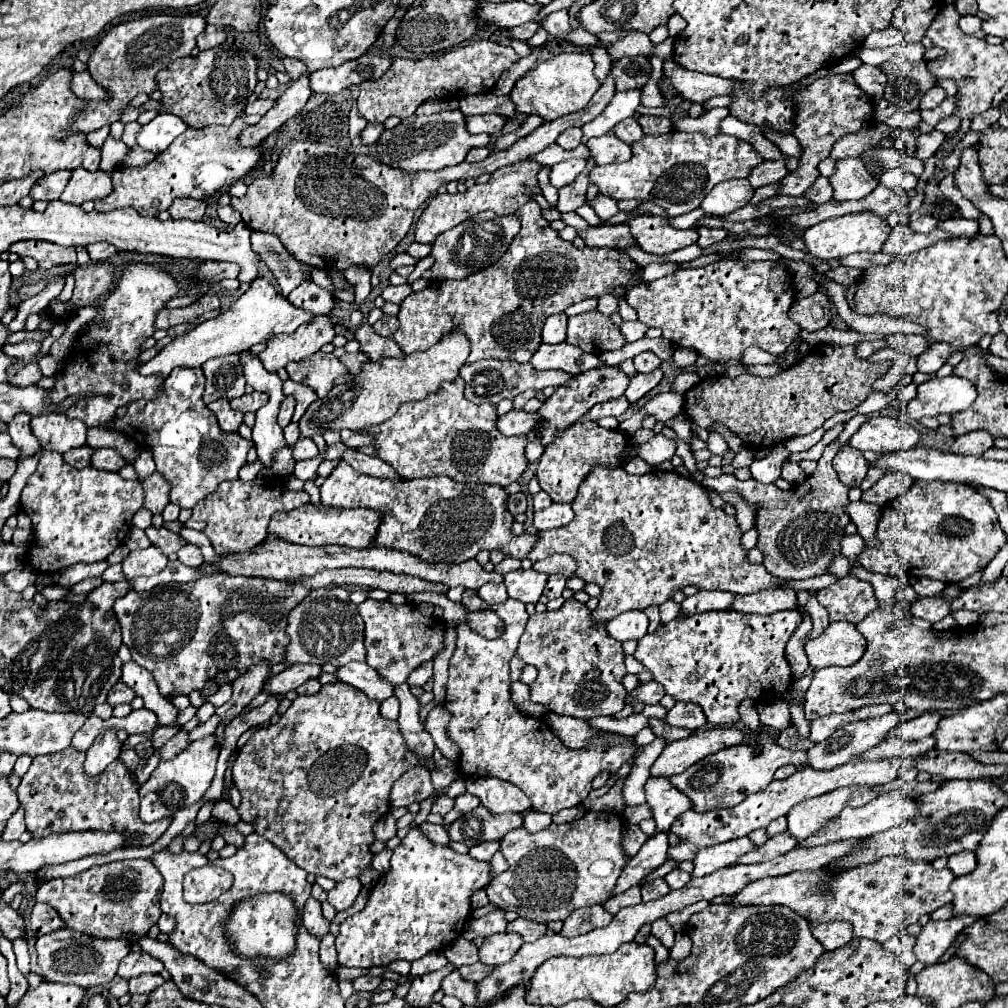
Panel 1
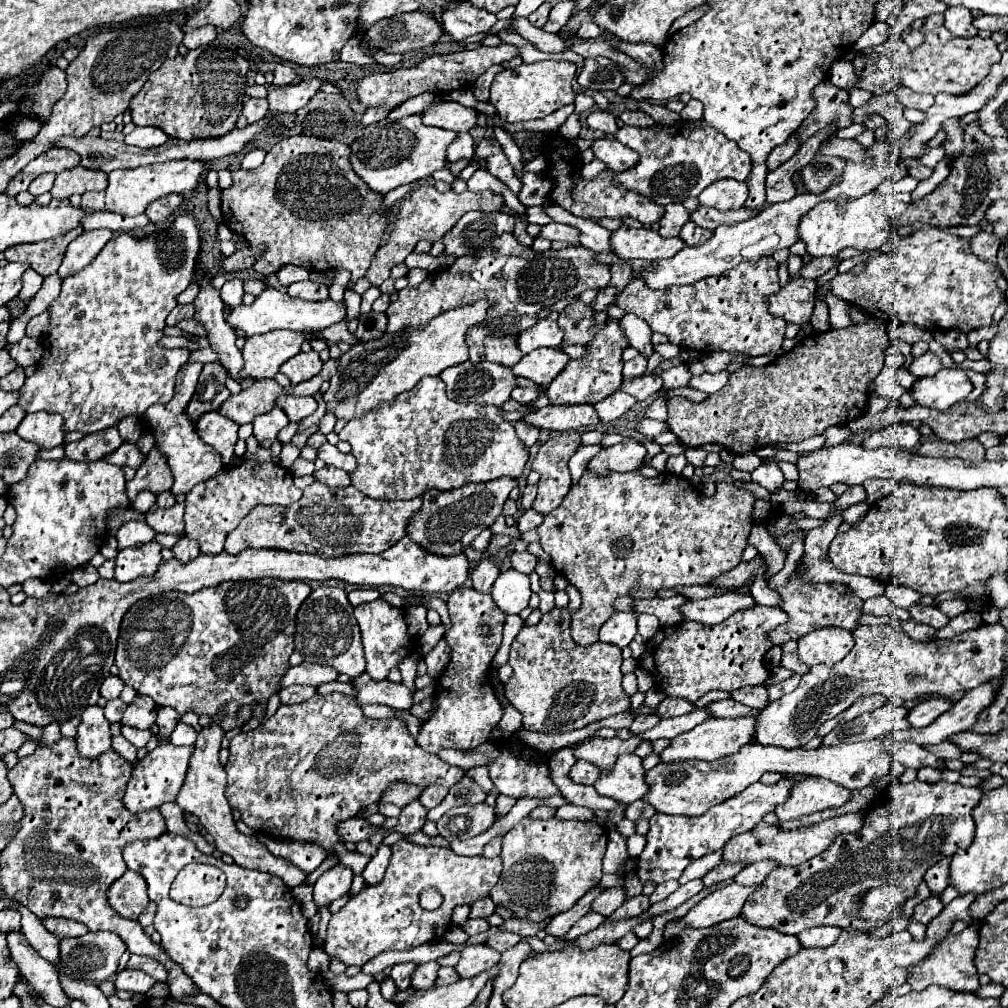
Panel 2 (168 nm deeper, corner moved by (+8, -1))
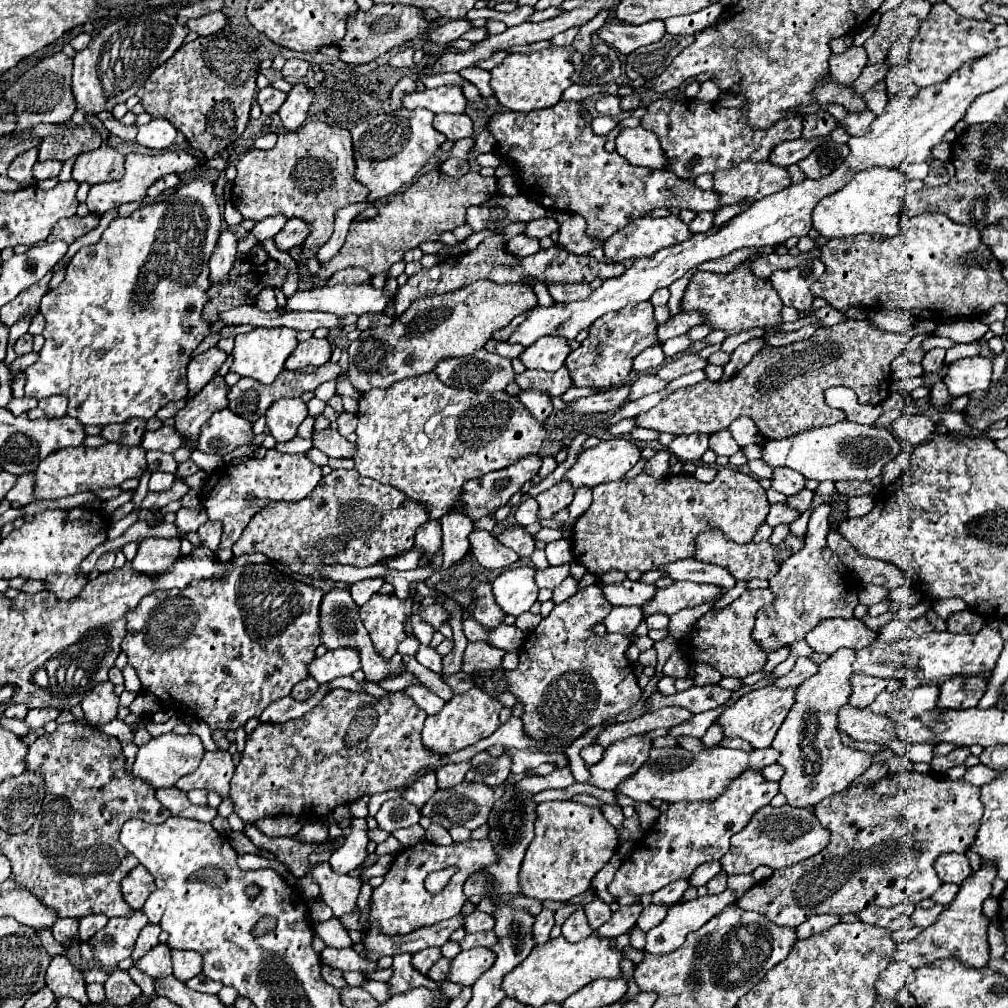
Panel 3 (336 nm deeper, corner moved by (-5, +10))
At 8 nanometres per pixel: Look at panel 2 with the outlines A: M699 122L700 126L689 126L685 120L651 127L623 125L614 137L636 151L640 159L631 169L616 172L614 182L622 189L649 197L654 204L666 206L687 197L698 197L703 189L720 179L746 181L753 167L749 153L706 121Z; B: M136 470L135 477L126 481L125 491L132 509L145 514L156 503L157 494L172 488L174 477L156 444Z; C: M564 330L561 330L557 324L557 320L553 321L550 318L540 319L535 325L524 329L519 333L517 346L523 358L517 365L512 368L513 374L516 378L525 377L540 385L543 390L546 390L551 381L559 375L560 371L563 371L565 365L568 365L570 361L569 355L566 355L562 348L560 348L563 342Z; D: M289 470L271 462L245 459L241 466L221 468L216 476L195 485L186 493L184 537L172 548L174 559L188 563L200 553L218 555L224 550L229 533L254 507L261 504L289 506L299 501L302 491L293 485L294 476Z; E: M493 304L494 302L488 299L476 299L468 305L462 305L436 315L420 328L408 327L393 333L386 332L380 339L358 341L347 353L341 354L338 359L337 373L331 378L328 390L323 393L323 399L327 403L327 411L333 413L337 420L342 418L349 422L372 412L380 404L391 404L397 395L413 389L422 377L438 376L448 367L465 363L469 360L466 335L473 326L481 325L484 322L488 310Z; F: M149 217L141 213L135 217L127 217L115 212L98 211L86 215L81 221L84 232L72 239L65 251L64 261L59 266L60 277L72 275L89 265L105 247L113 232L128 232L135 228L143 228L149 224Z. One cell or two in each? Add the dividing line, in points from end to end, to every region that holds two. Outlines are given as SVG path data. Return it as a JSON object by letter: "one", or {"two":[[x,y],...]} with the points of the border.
{"A":"one","B":{"two":[[156,494],[144,488],[134,498],[131,505]]},"C":{"two":[[559,348],[541,346],[524,354]]},"D":{"two":[[184,536],[189,536],[195,540],[200,552]]},"E":"one","F":{"two":[[84,232],[101,227],[106,227],[112,232]]}}

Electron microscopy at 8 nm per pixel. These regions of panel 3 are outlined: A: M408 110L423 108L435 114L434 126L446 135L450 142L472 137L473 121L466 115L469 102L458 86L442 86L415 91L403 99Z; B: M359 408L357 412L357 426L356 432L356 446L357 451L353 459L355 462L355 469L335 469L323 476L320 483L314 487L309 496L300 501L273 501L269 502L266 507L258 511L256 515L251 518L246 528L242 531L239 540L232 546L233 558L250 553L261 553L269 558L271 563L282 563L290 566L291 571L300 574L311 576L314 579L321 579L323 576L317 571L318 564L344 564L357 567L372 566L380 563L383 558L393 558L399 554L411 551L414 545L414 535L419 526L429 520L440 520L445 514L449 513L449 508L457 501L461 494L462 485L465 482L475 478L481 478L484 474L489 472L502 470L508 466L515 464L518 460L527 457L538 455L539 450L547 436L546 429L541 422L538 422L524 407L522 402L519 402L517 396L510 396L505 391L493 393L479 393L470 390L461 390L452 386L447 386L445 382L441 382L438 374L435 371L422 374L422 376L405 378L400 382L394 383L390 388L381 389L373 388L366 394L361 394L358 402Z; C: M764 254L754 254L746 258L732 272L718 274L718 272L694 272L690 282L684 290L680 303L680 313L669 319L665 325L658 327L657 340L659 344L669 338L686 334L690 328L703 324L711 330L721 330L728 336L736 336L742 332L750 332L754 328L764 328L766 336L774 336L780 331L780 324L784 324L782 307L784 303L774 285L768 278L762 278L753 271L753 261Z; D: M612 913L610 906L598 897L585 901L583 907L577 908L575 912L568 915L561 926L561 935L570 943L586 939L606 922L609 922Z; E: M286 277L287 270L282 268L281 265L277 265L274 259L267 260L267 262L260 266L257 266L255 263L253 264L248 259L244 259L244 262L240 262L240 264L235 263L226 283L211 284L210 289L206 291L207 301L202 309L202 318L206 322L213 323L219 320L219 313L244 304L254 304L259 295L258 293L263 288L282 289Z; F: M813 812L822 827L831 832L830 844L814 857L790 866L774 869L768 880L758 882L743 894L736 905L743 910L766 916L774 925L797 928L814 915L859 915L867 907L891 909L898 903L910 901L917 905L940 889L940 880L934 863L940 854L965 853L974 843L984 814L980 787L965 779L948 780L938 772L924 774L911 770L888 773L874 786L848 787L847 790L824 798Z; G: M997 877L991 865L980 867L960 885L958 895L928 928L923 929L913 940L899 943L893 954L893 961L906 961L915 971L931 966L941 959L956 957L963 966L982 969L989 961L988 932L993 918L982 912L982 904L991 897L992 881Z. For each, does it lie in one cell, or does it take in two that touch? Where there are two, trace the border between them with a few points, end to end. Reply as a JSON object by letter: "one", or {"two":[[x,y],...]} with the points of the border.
{"A":{"two":[[464,113],[438,113],[435,115]]},"B":{"two":[[354,469],[363,476],[387,483],[411,499],[422,502],[428,509],[430,519]]},"C":{"two":[[681,311],[696,310],[701,315],[703,323]]},"D":{"two":[[583,907],[587,924],[593,932]]},"E":"one","F":"one","G":"one"}

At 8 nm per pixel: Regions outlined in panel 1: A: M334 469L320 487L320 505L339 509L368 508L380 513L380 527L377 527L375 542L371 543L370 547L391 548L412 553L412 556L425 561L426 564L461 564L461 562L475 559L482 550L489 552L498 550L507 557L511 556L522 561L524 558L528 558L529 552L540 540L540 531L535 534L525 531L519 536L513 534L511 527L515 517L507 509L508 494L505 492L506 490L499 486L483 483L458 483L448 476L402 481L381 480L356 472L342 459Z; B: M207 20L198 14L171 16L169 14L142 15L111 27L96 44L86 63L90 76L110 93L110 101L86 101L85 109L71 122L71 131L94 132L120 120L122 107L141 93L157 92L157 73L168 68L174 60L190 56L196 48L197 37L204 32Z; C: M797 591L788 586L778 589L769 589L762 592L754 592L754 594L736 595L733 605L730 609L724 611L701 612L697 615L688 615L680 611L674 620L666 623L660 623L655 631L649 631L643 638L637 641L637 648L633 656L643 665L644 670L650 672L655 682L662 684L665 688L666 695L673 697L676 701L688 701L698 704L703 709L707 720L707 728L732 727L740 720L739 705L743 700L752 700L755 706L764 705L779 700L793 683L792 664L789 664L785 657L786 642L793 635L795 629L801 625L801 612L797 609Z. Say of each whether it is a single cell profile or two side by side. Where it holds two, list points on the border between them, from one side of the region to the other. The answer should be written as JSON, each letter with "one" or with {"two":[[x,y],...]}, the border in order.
{"A":"one","B":"one","C":{"two":[[730,608],[753,614],[770,614],[785,609],[795,609]]}}

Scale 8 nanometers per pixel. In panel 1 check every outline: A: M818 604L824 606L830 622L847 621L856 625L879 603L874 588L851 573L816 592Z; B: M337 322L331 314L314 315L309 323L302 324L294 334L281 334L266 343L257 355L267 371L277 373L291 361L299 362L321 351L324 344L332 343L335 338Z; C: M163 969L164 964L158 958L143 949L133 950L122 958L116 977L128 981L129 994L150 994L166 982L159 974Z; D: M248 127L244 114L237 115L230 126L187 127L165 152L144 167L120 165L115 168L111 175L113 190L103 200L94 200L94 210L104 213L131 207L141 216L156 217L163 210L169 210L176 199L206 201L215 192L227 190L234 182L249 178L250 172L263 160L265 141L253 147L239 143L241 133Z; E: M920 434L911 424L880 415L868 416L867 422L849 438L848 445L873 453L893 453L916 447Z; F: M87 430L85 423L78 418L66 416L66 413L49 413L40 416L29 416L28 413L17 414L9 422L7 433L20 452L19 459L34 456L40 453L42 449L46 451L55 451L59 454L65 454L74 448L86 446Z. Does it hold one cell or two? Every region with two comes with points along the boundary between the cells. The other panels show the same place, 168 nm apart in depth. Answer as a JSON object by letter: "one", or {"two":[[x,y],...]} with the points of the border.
{"A":"one","B":"one","C":{"two":[[158,974],[145,972],[127,980]]},"D":"one","E":"one","F":{"two":[[32,417],[29,420],[29,426],[42,448]]}}

